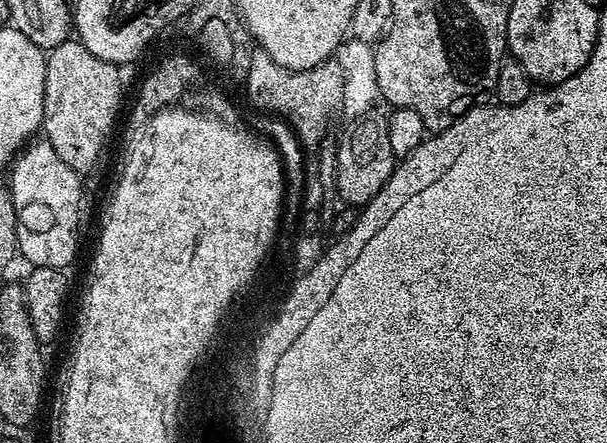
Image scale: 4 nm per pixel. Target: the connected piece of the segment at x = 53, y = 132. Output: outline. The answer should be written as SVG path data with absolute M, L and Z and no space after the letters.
M68 40L63 42L46 55L47 71L45 72L45 100L43 101L43 124L42 133L45 140L53 148L53 152L57 152L57 156L61 156L61 160L65 160L65 164L69 164L69 168L73 168L76 174L86 175L86 170L91 170L99 162L99 157L103 154L103 145L107 142L107 137L111 134L111 129L115 126L115 117L119 114L119 97L123 94L123 82L119 79L120 67L114 62L106 62L101 60L101 56L93 56L93 52L89 52L89 48L85 48L83 43L78 40Z

